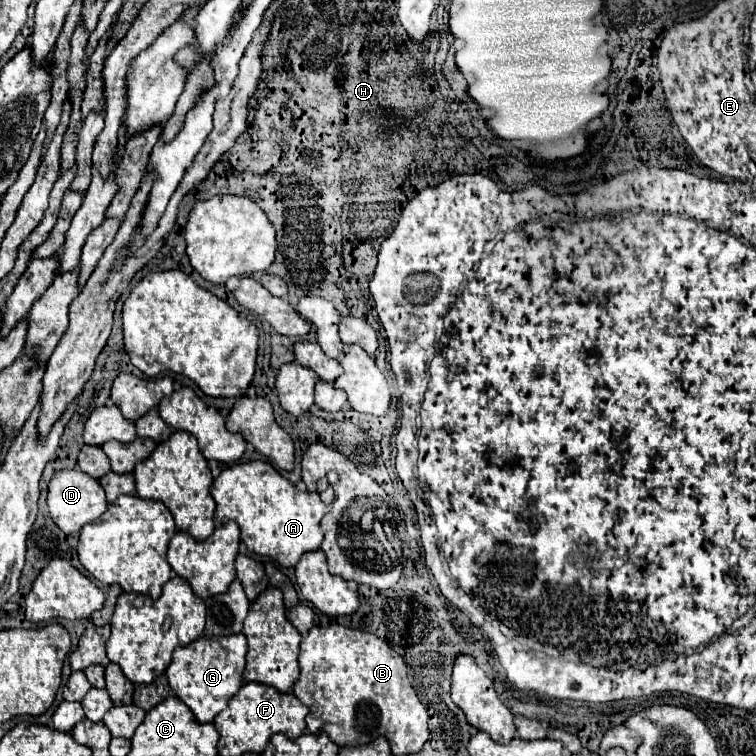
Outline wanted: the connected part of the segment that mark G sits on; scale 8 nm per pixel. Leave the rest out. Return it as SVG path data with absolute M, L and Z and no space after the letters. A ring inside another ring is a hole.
M244 634L214 636L214 638L202 636L190 642L188 646L174 650L166 676L174 694L194 712L198 722L212 722L216 714L228 706L232 694L242 686L246 652L248 644Z

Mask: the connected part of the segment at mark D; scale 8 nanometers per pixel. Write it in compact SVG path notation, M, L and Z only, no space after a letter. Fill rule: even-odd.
M78 468L72 470L60 470L52 476L48 484L48 508L50 518L56 522L56 526L66 532L80 532L80 528L88 522L98 520L108 506L108 500L104 496L104 490L96 478L90 478L88 474L82 474Z

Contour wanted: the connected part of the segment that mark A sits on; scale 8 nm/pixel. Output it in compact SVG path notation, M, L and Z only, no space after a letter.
M238 462L226 466L212 484L212 498L216 500L216 522L234 520L240 526L240 536L250 552L270 556L278 564L296 566L300 556L318 550L322 544L320 520L328 506L320 500L318 492L298 490L284 476L280 476L270 462Z

